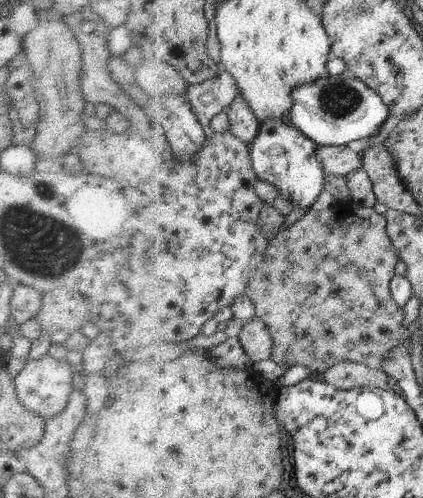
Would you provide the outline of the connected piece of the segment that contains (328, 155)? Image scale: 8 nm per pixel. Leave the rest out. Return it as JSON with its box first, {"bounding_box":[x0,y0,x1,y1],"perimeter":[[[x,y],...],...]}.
{"bounding_box":[319,146,365,177],"perimeter":[[[320,146],[319,158],[327,175],[346,177],[349,173],[365,167],[364,157],[348,146]]]}

